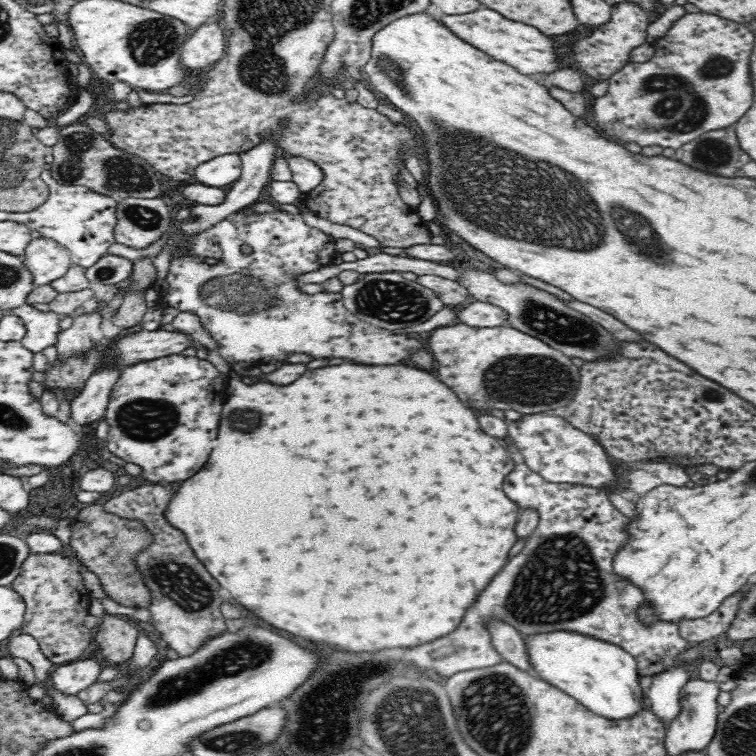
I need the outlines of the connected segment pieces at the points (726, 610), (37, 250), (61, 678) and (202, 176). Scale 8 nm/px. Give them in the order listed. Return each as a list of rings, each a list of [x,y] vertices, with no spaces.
[[[751,582],[746,584],[742,588],[742,591],[735,592],[730,597],[726,597],[719,608],[707,617],[680,621],[677,624],[680,636],[684,640],[696,645],[699,642],[704,642],[704,640],[728,632],[732,620],[736,618],[736,612],[738,611],[738,604],[742,600],[742,594],[750,585]]]
[[[44,237],[34,238],[28,244],[23,258],[36,286],[50,285],[62,278],[72,264],[71,255],[64,246]]]
[[[81,659],[59,665],[50,673],[50,686],[64,695],[78,695],[96,680],[103,669],[95,659]]]
[[[225,154],[202,163],[194,172],[194,183],[221,188],[236,182],[241,175],[241,156]]]

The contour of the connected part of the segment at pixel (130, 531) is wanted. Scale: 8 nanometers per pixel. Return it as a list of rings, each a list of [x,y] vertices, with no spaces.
[[[90,503],[72,521],[69,544],[86,570],[98,576],[107,596],[122,606],[146,608],[151,601],[151,592],[137,569],[135,556],[147,550],[152,541],[153,536],[143,522],[120,518],[104,510],[102,505]]]

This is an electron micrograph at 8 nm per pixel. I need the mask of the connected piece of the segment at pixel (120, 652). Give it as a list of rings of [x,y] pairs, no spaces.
[[[105,611],[104,614],[102,614],[100,624],[98,624],[98,632],[94,633],[94,642],[98,644],[97,648],[100,649],[100,654],[102,654],[104,662],[108,662],[110,665],[121,665],[125,660],[133,657],[139,633],[136,627],[128,623],[127,618],[111,615]]]

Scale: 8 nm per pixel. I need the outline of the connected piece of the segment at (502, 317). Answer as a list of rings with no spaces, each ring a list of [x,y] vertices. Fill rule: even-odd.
[[[474,302],[461,307],[454,322],[468,323],[472,326],[508,326],[508,317],[504,309],[492,306],[488,302]]]

